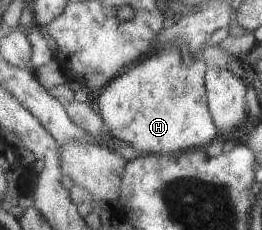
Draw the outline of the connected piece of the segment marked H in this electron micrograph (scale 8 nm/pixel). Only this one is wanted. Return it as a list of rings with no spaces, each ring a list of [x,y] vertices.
[[[175,47],[162,52],[147,57],[127,73],[113,79],[96,99],[99,115],[111,136],[117,141],[133,145],[135,151],[139,149],[146,158],[204,149],[220,138],[207,103],[206,74],[209,68],[203,55],[199,54],[196,60],[186,62],[185,56]]]

